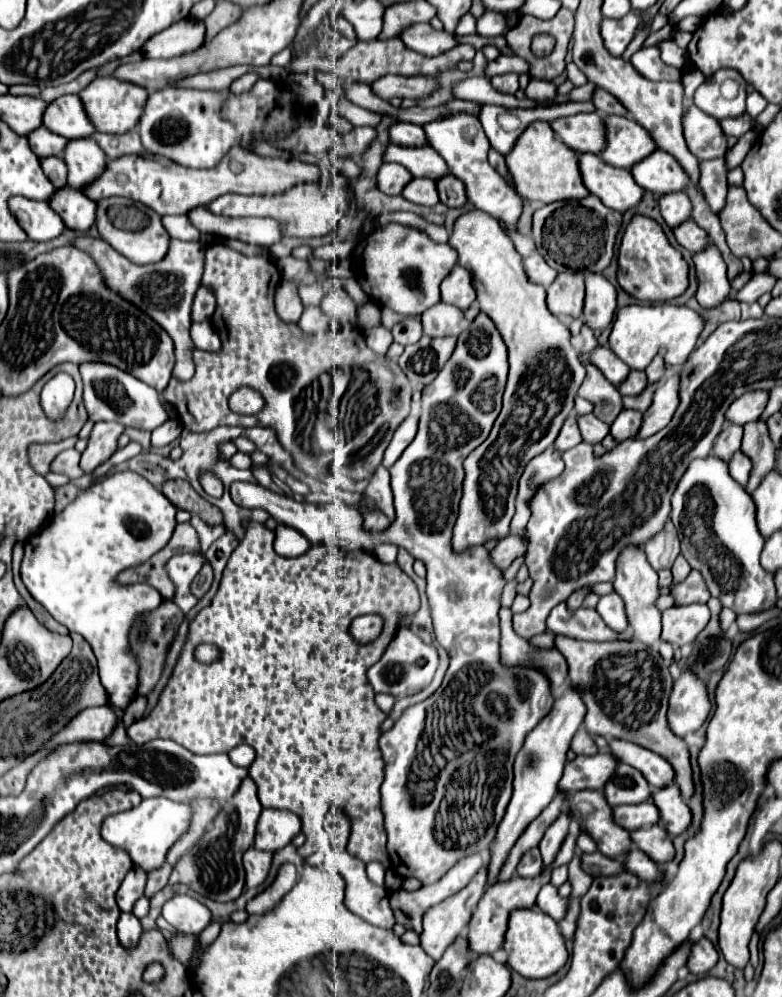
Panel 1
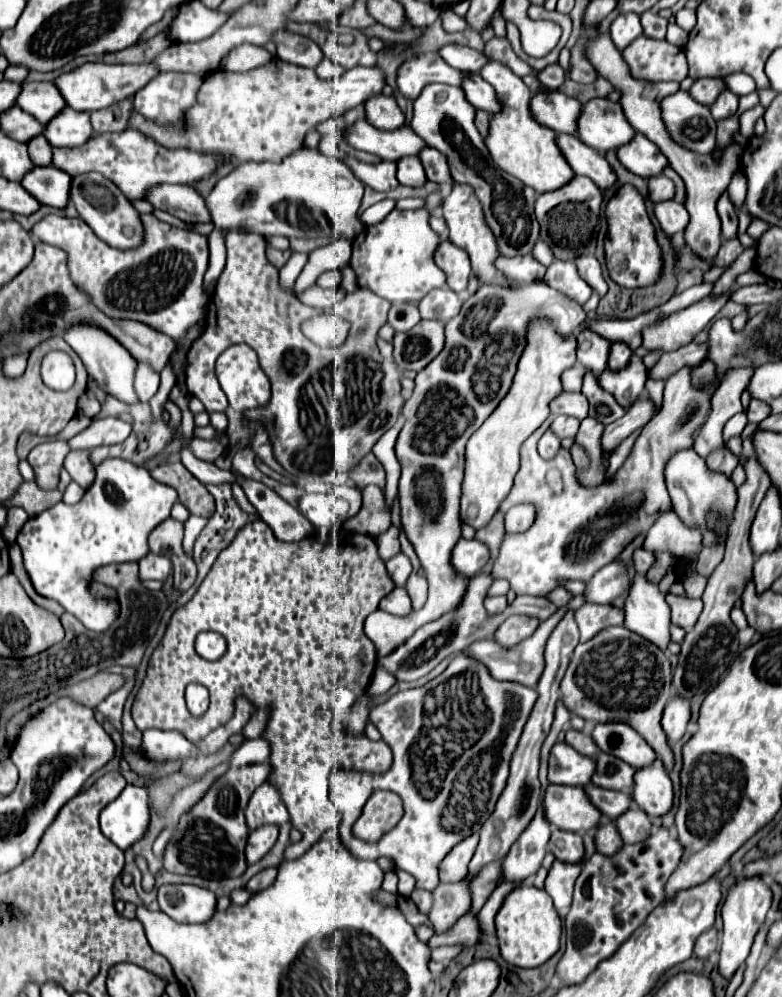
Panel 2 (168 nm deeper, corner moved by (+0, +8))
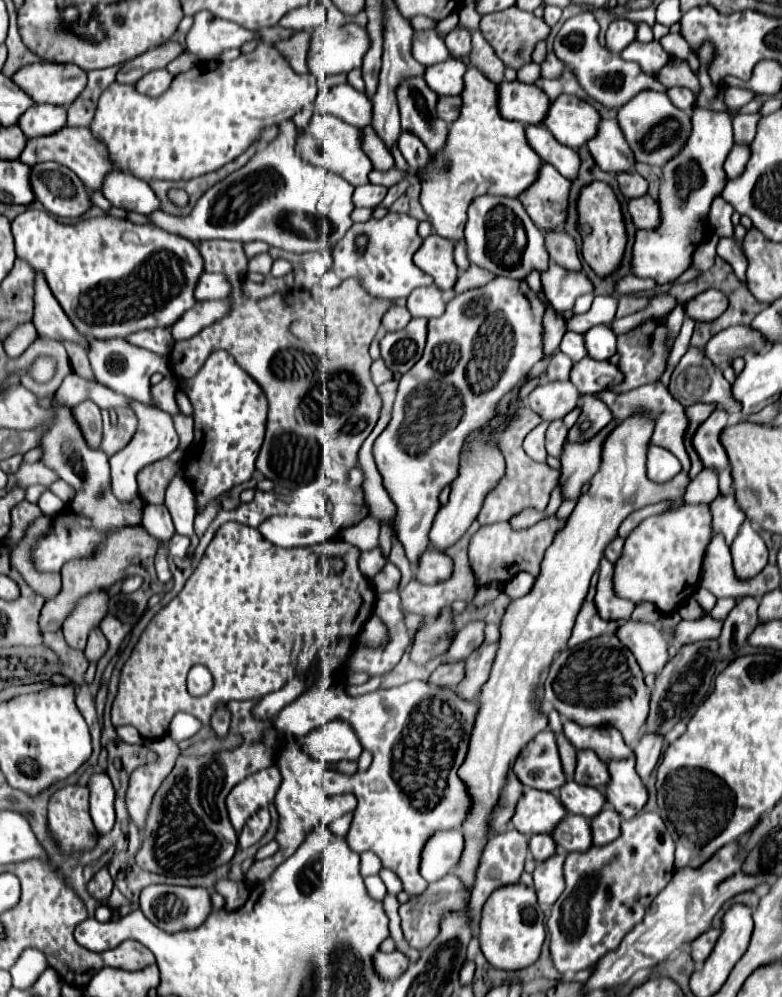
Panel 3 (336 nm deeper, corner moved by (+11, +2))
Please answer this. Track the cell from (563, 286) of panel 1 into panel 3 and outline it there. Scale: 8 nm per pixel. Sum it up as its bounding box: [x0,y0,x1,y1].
[542,263,592,313]

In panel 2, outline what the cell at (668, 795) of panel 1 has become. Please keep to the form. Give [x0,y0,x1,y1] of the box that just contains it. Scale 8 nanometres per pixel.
[631,759,673,817]

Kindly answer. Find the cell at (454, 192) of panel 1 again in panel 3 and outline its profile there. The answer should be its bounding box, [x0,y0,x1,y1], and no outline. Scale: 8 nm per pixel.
[398,131,430,171]

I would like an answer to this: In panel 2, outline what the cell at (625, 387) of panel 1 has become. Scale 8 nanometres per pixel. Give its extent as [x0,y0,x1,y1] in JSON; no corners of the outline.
[607,341,633,369]

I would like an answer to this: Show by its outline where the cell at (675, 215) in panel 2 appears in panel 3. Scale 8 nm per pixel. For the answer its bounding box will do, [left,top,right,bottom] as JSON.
[628,195,660,229]

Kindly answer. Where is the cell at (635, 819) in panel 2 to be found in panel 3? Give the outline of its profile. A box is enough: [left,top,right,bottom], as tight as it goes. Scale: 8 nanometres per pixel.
[592,809,620,845]

